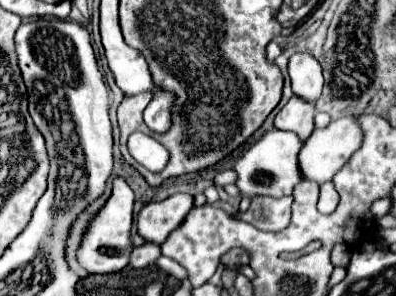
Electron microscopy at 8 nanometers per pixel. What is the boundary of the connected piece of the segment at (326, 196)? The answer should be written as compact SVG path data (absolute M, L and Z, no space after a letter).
M325 182L325 184L321 184L319 204L317 204L319 212L321 212L321 214L331 214L331 212L337 208L337 204L339 204L339 194L337 194L333 182Z

